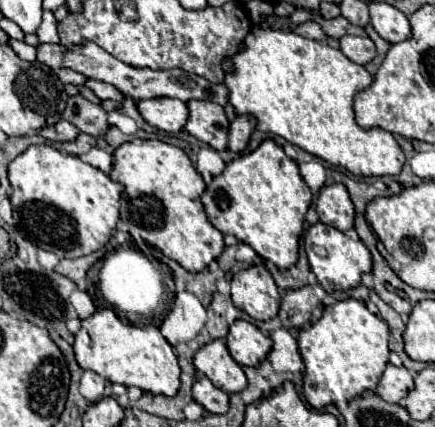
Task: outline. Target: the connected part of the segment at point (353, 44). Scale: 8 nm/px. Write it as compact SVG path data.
M344 35L338 39L340 41L340 51L354 63L366 65L374 55L376 47L368 37L356 37L356 35Z

